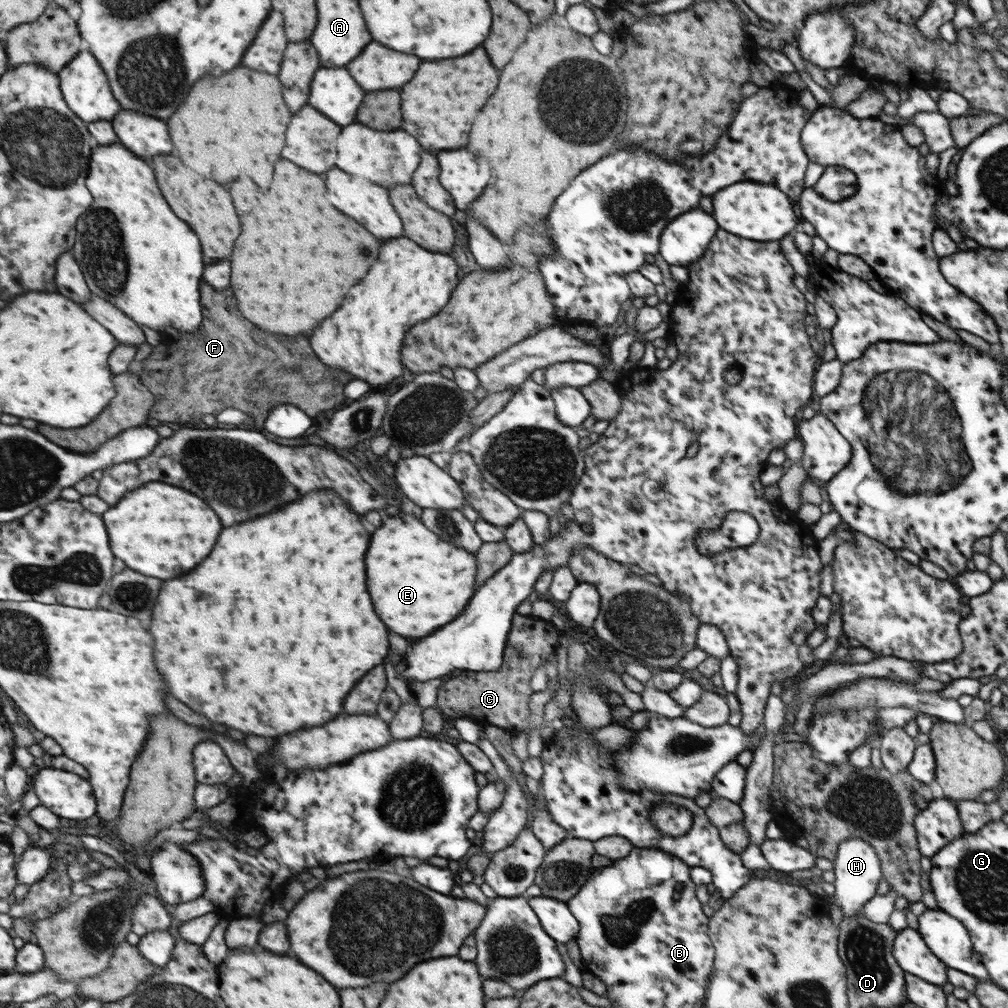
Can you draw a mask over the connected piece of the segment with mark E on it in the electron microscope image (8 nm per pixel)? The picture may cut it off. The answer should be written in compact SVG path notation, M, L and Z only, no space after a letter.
M397 514L387 518L371 534L371 552L367 552L367 588L371 588L371 600L375 600L375 612L391 632L403 638L423 638L433 630L451 622L467 604L475 586L475 556L439 540L417 518L409 514Z

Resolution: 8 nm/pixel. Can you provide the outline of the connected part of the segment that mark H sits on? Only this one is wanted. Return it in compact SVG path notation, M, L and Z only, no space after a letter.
M852 836L838 844L838 854L832 863L835 875L835 881L832 884L835 887L835 893L830 898L831 904L841 909L843 917L860 916L861 906L875 896L879 880L882 878L877 854L861 837Z

